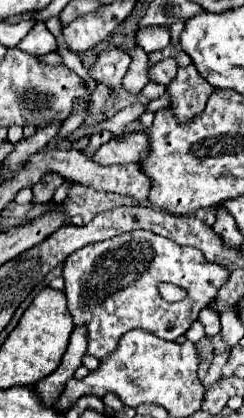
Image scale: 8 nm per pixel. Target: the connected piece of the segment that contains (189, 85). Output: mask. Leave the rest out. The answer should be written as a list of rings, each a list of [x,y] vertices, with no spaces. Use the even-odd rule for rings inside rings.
[[[193,64],[187,68],[179,68],[175,80],[167,88],[167,92],[171,94],[171,108],[177,120],[187,122],[191,120],[191,116],[203,112],[205,102],[213,90],[215,88],[205,78],[199,76]]]

